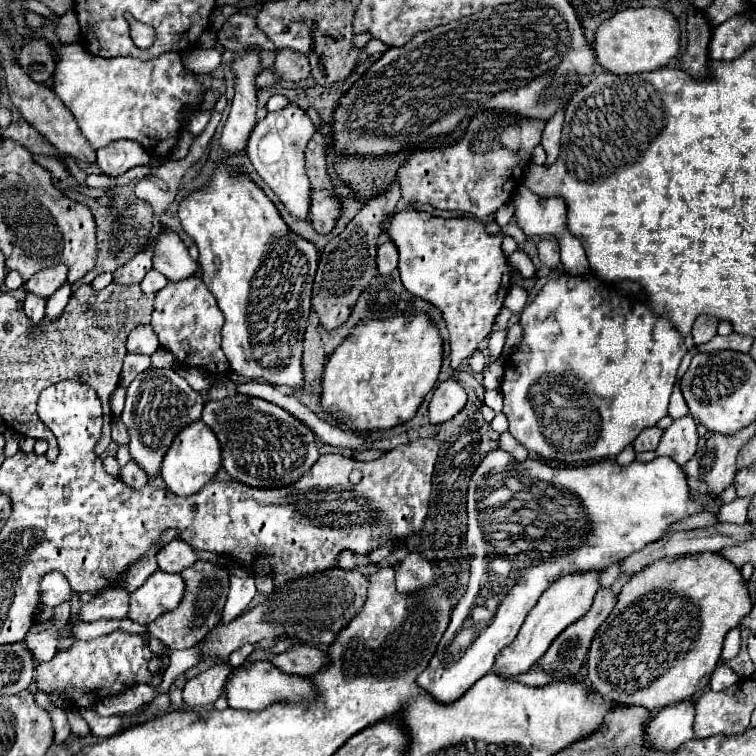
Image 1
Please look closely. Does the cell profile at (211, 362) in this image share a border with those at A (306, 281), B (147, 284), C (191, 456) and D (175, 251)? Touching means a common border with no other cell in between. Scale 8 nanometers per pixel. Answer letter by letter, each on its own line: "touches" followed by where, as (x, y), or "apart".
A: touches (223, 320)
B: touches (161, 288)
C: apart
D: touches (183, 278)

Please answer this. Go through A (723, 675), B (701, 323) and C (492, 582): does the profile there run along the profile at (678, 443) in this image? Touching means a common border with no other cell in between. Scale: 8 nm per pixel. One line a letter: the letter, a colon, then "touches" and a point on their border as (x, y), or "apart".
A: apart
B: apart
C: touches (671, 459)

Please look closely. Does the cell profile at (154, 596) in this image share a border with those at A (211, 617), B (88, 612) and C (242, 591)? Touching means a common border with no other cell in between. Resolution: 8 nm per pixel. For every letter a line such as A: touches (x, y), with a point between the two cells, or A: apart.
A: touches (178, 603)
B: touches (129, 606)
C: apart

